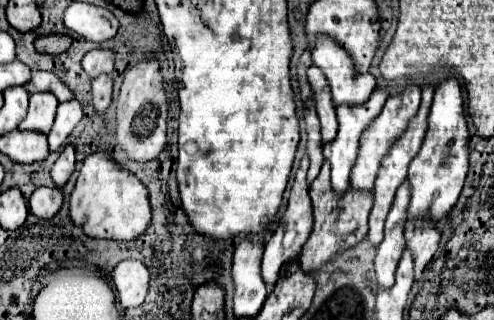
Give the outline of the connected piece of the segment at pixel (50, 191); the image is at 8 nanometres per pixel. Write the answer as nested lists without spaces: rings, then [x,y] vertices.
[[[38,188],[30,196],[28,206],[30,206],[30,214],[34,214],[36,218],[50,220],[52,216],[56,216],[56,212],[62,206],[62,192],[60,188]]]

